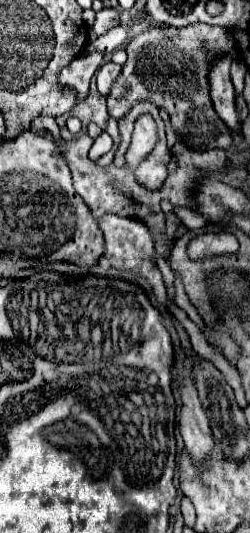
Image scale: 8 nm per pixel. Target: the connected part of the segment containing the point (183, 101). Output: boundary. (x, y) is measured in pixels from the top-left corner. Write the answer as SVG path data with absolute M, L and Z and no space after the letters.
M152 24L146 32L130 38L126 44L128 60L106 98L108 114L118 120L130 112L134 102L154 102L154 106L168 112L174 132L188 148L230 150L232 136L212 106L208 74L210 66L232 50L232 38L218 26L192 24L186 28L172 28L164 24Z

